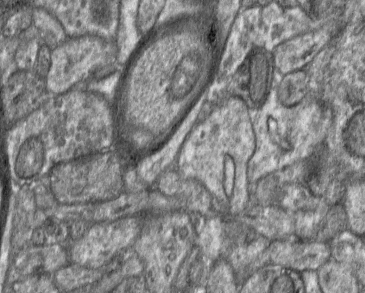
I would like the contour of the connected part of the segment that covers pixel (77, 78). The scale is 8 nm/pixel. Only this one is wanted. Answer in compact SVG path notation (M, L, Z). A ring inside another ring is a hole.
M95 35L68 38L58 46L52 47L50 67L45 77L45 86L49 96L58 96L79 83L87 82L97 69L115 64L116 57L117 46L115 41L107 41Z

